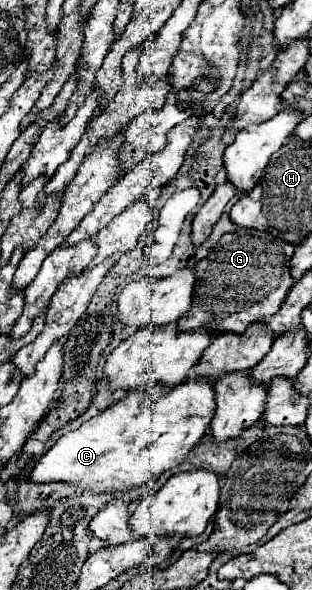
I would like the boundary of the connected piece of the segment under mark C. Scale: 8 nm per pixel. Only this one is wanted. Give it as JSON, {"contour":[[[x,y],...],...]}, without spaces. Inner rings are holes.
{"contour":[[[191,379],[169,393],[163,393],[161,387],[153,387],[149,393],[135,389],[127,393],[125,399],[117,401],[113,407],[105,409],[97,417],[85,421],[79,429],[65,433],[33,467],[27,475],[31,483],[71,483],[83,491],[91,493],[125,493],[143,485],[153,485],[163,471],[181,465],[189,451],[201,441],[207,433],[211,415],[215,413],[215,399],[213,387],[207,379]]]}

